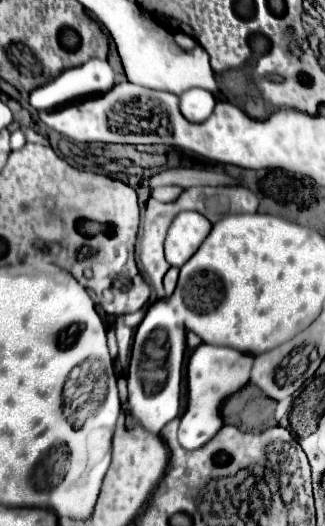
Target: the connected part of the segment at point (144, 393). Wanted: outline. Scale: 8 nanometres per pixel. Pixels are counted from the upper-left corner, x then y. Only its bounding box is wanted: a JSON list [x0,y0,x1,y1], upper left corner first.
[128,302,186,434]

